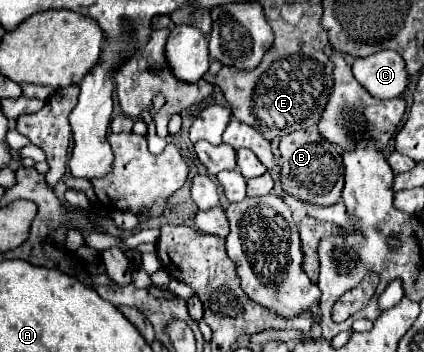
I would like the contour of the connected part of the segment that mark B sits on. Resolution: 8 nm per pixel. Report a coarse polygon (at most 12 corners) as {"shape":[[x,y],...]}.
{"shape":[[318,131],[282,137],[280,181],[298,201],[336,205],[342,157]]}

